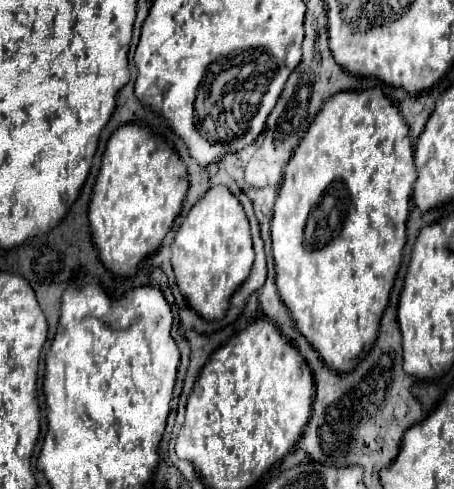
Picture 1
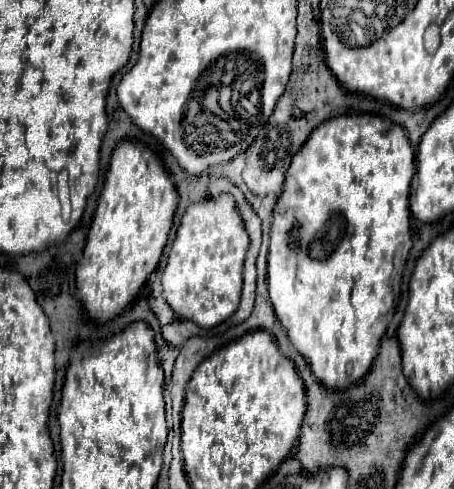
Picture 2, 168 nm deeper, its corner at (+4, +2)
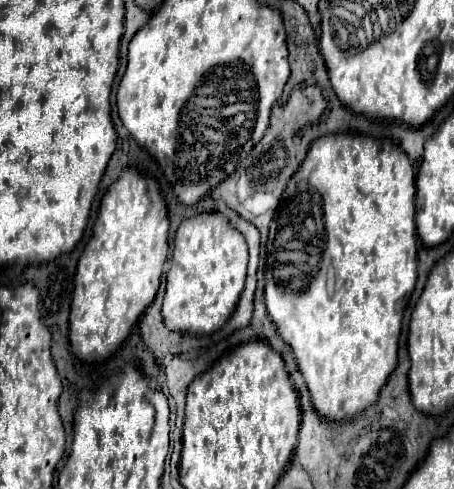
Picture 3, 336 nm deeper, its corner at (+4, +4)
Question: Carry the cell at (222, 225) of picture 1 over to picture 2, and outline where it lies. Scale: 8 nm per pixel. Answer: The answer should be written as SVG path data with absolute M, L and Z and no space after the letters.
M219 194L217 198L205 198L187 208L181 218L177 238L169 252L169 260L163 272L163 294L167 304L175 310L179 318L191 320L201 328L213 328L215 324L227 320L239 306L241 286L243 286L243 262L249 250L247 230L239 218L237 206L229 194Z

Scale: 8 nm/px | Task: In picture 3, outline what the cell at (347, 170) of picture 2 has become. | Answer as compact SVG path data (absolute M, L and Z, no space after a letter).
M327 134L315 140L307 152L307 158L299 172L289 180L289 186L283 194L277 214L271 222L269 242L267 242L267 284L265 284L265 304L267 312L277 326L283 342L291 346L295 360L299 364L299 372L305 378L305 384L311 392L311 402L323 420L351 420L351 416L359 416L365 408L379 400L379 388L391 376L397 366L397 348L401 334L403 312L409 302L409 294L417 282L417 234L415 234L415 170L409 156L391 140L375 140L371 136L355 136L355 134Z

